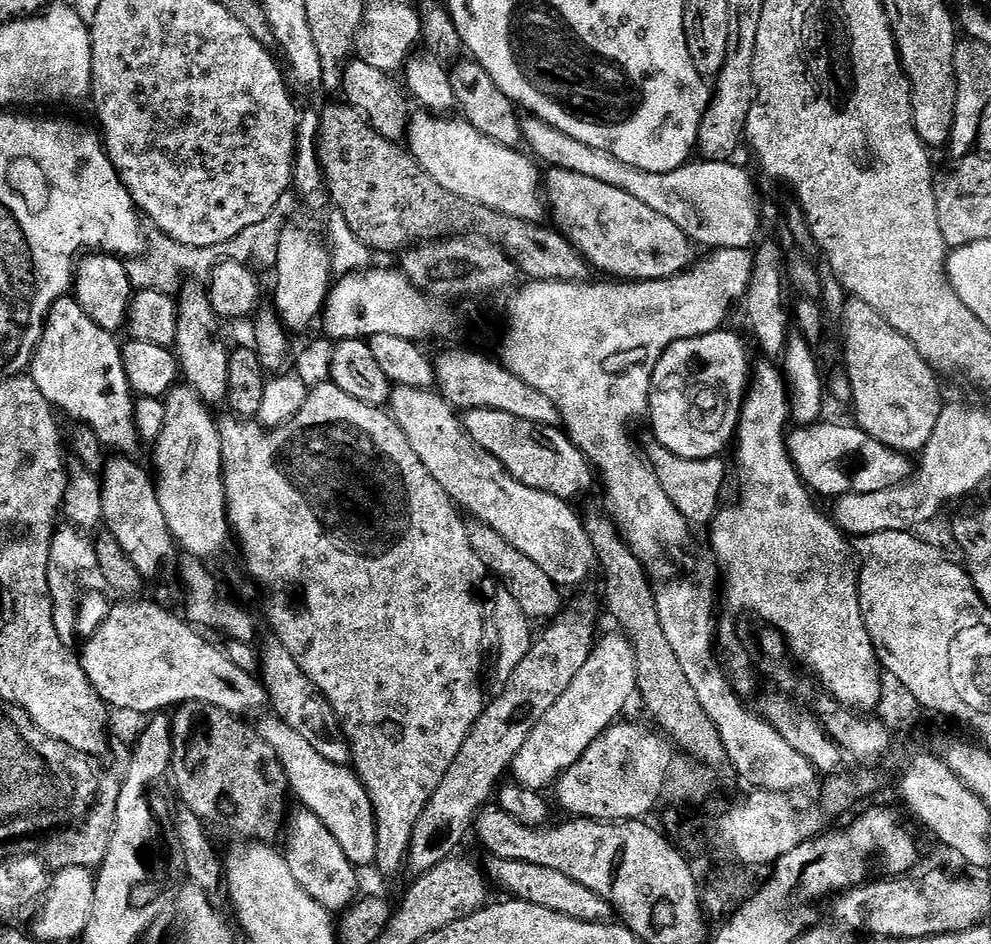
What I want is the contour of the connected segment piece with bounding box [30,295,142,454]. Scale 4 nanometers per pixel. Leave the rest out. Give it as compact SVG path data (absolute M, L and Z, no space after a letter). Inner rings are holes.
M71 295L62 297L54 304L48 315L44 333L36 353L32 355L30 375L32 381L42 390L42 394L51 402L53 409L65 412L76 424L85 424L102 438L105 449L120 454L132 454L142 444L140 430L136 426L136 400L132 386L126 376L122 344L113 333L102 330L90 319L90 314Z

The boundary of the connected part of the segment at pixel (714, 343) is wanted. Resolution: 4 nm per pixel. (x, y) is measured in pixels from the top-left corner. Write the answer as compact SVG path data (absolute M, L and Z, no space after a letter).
M720 329L711 332L708 335L695 336L690 339L680 339L676 343L672 343L670 347L663 352L662 358L659 359L655 366L654 378L651 379L651 394L648 397L649 415L648 422L652 424L654 432L653 439L671 453L677 454L678 457L690 458L691 460L705 460L708 457L720 456L726 446L731 445L735 439L736 430L739 427L741 416L741 408L744 406L744 400L747 396L747 390L750 383L752 373L752 358L748 356L748 350L743 340L736 334L728 332L727 329Z

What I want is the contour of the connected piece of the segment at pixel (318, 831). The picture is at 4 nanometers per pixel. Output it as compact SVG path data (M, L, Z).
M301 807L300 812L293 811L290 821L286 826L288 836L288 848L286 847L286 859L290 866L290 874L314 902L318 902L333 914L343 913L352 907L358 899L356 891L360 888L360 876L357 865L346 858L342 846L338 846L338 838L330 834L322 820L311 809Z

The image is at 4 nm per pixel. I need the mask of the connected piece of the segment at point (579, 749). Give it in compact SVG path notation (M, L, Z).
M601 635L597 639L590 658L586 658L582 670L578 670L578 675L574 677L574 682L570 682L566 694L562 694L562 698L558 698L558 702L554 702L554 706L550 706L550 710L546 710L542 722L538 722L538 726L534 726L534 730L530 730L530 738L526 738L526 746L522 746L522 750L518 750L518 758L514 758L510 769L511 779L515 783L539 793L543 793L544 788L551 789L564 772L579 762L582 756L586 754L587 748L624 716L622 715L624 707L631 702L632 696L634 700L638 692L636 686L636 679L638 678L636 651L632 649L632 644L627 636L615 635Z

